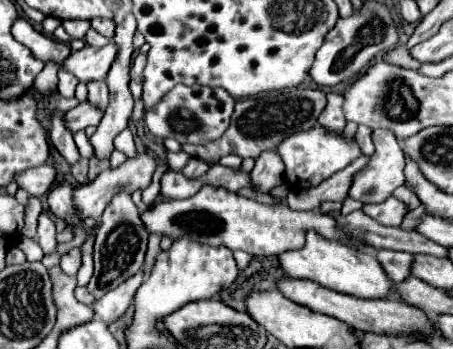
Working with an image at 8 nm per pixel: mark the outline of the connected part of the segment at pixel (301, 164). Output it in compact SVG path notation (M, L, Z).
M322 125L312 127L312 131L300 131L296 135L290 135L288 139L284 139L280 143L280 147L276 147L276 151L280 153L280 157L286 165L286 169L284 169L286 183L296 189L316 187L318 183L322 183L324 179L332 177L336 171L340 171L348 163L352 163L352 159L362 155L356 139L348 141L348 139L344 139L342 133L332 133L332 131L324 129Z

